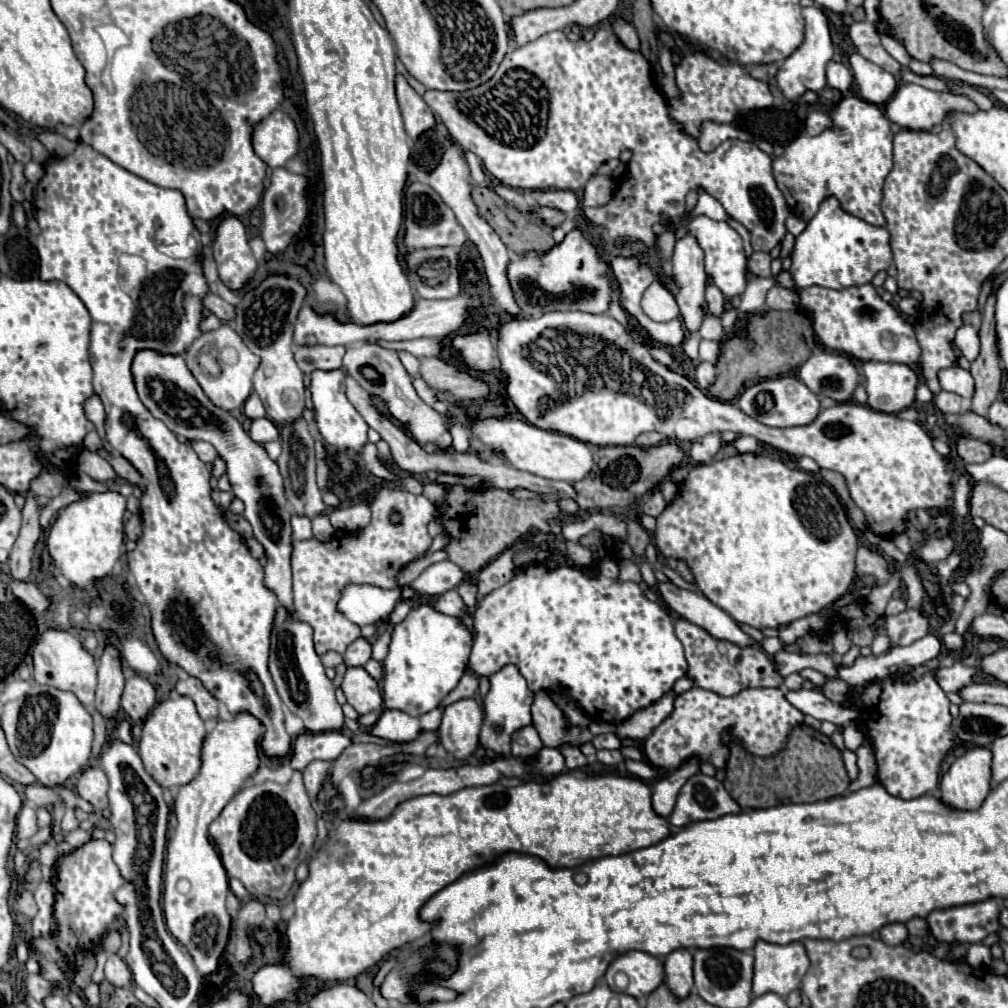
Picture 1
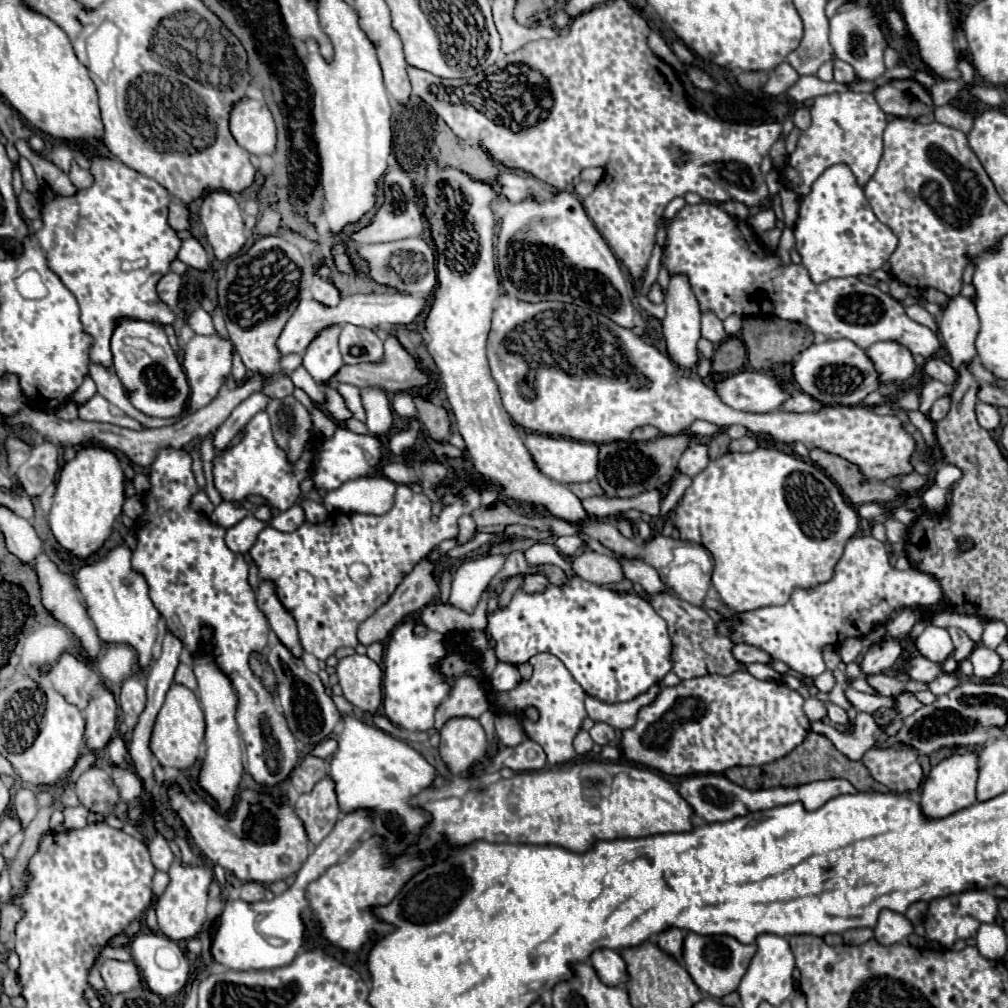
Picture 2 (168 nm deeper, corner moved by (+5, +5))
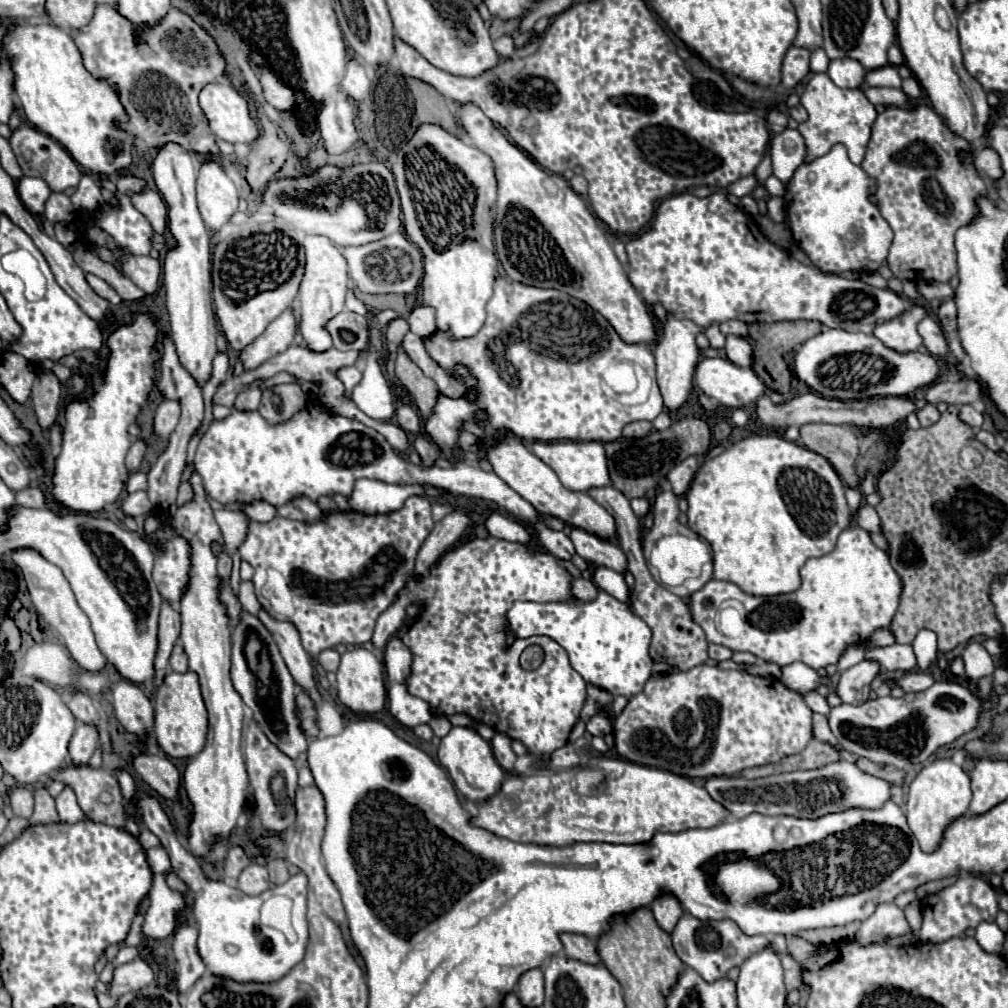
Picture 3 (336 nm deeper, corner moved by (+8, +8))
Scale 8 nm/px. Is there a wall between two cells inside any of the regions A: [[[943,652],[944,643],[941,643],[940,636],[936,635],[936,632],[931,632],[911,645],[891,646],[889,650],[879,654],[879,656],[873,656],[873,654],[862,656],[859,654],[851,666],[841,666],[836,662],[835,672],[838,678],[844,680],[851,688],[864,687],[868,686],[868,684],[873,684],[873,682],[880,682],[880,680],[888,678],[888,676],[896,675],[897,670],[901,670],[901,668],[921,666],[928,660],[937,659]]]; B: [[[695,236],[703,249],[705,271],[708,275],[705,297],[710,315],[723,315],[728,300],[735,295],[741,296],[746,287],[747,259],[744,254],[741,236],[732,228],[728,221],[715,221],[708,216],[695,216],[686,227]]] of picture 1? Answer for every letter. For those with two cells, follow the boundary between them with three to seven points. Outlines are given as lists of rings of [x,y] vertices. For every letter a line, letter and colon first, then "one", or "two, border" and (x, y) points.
A: one
B: two, border (708, 275), (718, 287), (727, 300)

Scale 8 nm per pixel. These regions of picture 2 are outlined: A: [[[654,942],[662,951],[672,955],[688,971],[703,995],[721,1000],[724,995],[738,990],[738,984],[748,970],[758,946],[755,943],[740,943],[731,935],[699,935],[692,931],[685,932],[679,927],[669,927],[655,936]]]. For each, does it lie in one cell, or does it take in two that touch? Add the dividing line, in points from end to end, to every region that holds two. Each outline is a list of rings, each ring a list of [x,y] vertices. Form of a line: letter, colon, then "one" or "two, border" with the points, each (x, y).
A: two, border (685, 932), (680, 946), (681, 961)

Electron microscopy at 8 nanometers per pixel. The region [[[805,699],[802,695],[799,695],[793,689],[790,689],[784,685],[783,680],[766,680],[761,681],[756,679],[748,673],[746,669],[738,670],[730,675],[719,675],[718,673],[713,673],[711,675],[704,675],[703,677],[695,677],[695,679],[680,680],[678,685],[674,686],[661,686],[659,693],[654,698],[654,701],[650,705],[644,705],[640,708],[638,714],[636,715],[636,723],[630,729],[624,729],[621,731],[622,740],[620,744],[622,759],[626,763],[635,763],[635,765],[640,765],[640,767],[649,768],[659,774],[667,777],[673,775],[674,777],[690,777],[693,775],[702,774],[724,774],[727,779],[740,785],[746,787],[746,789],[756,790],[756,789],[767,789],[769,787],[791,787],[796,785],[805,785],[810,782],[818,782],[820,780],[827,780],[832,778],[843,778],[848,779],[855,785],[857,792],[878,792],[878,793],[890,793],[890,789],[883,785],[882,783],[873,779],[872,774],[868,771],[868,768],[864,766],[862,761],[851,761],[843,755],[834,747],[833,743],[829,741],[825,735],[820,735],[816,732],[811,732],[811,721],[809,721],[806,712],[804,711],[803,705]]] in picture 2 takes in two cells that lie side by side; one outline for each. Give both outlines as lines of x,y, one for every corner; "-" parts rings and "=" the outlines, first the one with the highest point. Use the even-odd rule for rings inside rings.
746,669
738,670
730,675
719,675
718,673
713,673
711,675
704,675
703,677
695,677
695,679
680,680
678,685
674,686
661,686
659,693
654,698
654,701
650,705
644,705
640,708
638,714
636,715
636,723
630,729
624,729
621,731
622,740
620,744
622,759
626,763
635,763
635,765
640,765
640,767
649,768
659,774
667,777
673,775
674,777
690,777
693,775
702,774
724,774
726,770
731,767
744,767
744,766
761,766
767,765
777,761
777,759
782,759
786,757
795,747
802,744
808,734
811,733
811,721
809,721
806,712
804,711
803,705
805,699
802,695
799,695
793,689
790,689
784,685
783,680
766,680
761,681
756,679
748,673
=
816,732
808,734
802,744
795,747
792,752
786,757
782,757
782,759
777,759
773,763
761,766
731,767
725,771
724,776
732,783
750,790
777,786
791,787
820,780
843,778
851,781
852,785
855,785
857,792
890,793
890,789
886,785
873,779
872,774
870,774
862,761
851,761
846,755
840,753
825,735
820,735

